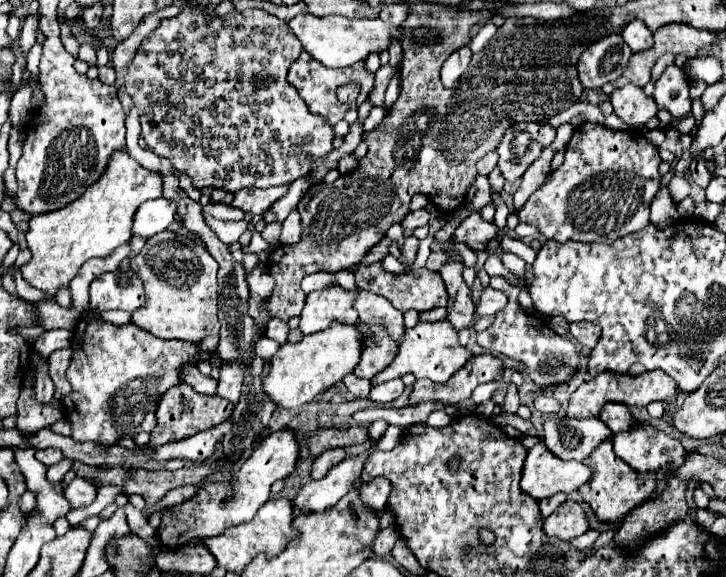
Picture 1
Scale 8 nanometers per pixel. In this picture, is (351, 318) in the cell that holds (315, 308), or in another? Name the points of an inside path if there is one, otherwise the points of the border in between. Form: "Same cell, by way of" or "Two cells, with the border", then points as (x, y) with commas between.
Same cell, by way of (333, 310)

